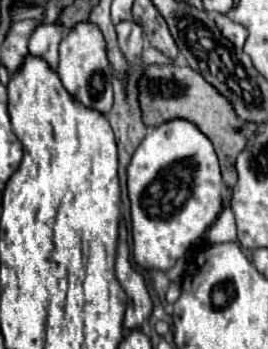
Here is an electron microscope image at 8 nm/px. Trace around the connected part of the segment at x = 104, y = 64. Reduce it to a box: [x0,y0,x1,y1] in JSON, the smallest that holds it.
[57,20,113,114]

